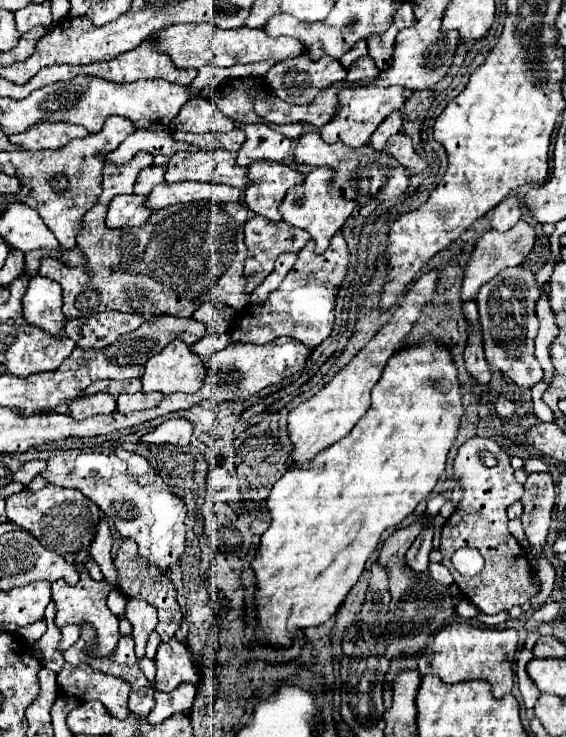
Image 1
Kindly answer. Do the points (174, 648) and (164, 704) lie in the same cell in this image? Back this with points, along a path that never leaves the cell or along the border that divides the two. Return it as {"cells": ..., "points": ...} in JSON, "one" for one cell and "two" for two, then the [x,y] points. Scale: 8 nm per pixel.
{"cells":"two","points":[[156,691],[173,691],[173,689],[176,689],[178,686],[181,686],[183,683],[186,682],[196,684]]}

